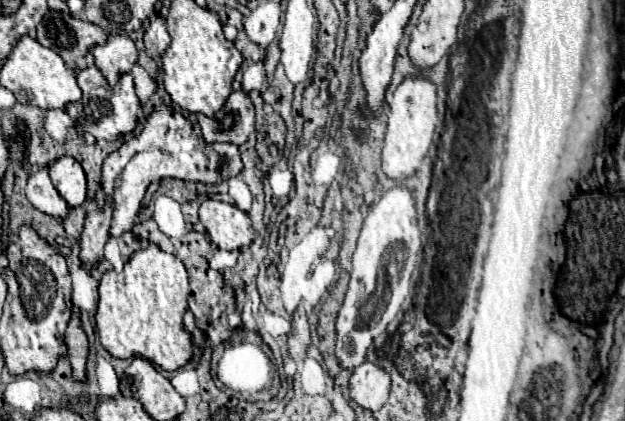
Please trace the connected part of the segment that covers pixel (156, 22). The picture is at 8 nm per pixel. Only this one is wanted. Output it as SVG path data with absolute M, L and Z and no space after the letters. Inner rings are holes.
M154 17L150 21L150 27L148 27L146 35L144 35L144 45L146 45L146 53L154 61L162 59L164 51L170 45L170 35L168 35L168 29L166 29L166 21L162 17Z

